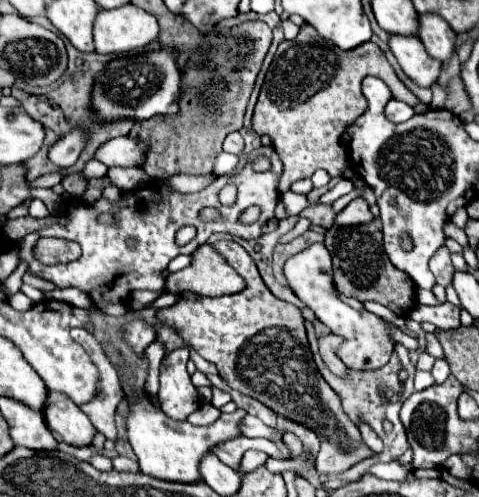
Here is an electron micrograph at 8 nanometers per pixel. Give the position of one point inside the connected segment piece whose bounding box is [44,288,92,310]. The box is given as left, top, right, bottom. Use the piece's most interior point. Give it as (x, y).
(73, 296)

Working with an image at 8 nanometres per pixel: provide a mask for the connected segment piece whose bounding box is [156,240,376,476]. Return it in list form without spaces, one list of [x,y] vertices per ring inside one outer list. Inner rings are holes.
[[[220,240],[214,250],[244,278],[246,288],[218,298],[182,292],[176,304],[156,312],[156,320],[172,326],[204,360],[214,362],[220,378],[230,388],[260,400],[280,416],[312,428],[320,438],[320,454],[316,456],[320,476],[342,474],[360,460],[376,456],[362,442],[356,424],[344,414],[338,394],[320,376],[312,360],[302,312],[294,304],[278,300],[266,288],[252,256],[238,242]]]

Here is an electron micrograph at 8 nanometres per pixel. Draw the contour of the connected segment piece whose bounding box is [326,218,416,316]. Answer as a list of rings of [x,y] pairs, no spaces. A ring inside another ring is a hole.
[[[374,218],[374,222],[360,226],[332,226],[326,234],[326,248],[334,260],[334,282],[340,294],[356,298],[360,302],[378,302],[398,316],[406,316],[416,308],[416,284],[412,278],[408,278],[408,274],[392,266],[382,248],[380,218]]]

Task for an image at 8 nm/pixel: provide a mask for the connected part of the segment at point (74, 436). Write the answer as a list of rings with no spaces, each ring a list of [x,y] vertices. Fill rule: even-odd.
[[[48,394],[44,418],[52,436],[70,446],[90,446],[98,432],[90,418],[74,402],[68,402],[64,394]]]

